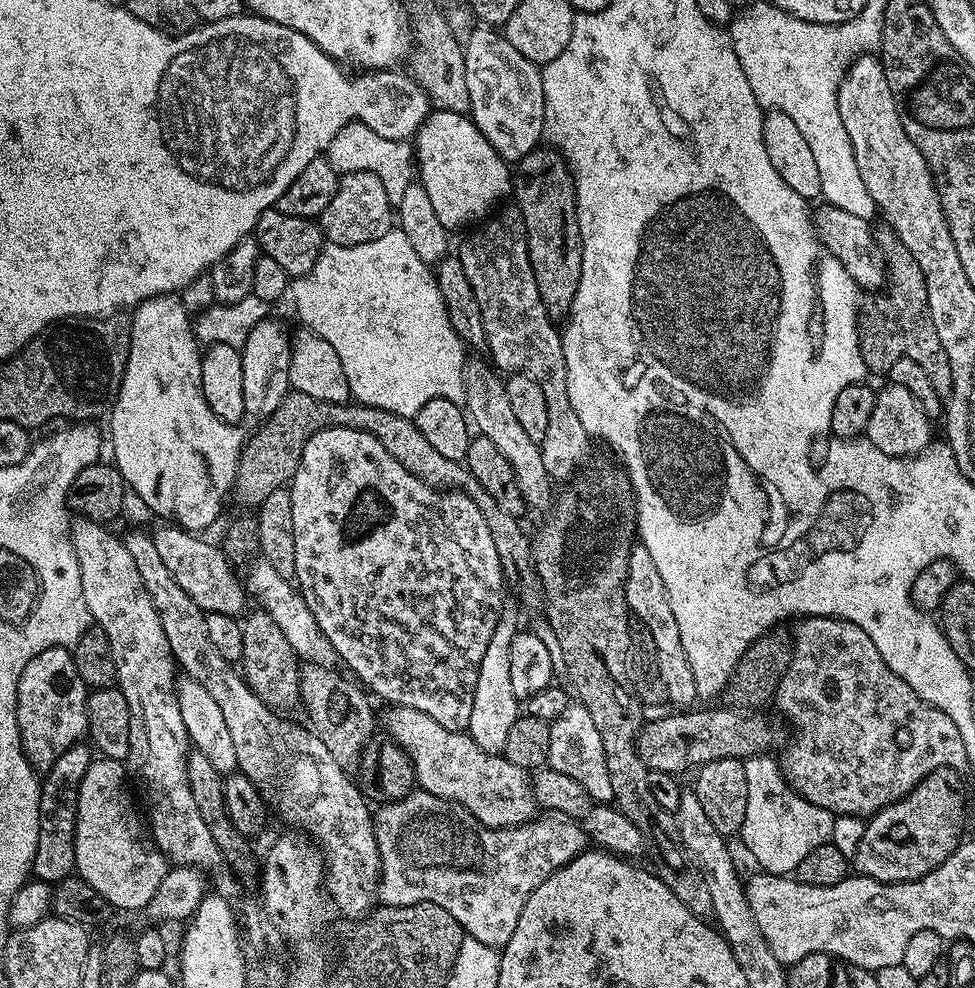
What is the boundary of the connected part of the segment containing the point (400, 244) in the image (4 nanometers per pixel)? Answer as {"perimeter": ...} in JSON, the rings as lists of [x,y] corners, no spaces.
{"perimeter":[[[406,233],[383,235],[372,242],[360,243],[354,247],[326,246],[319,251],[322,258],[322,298],[317,303],[317,315],[322,315],[326,322],[344,322],[344,346],[342,359],[345,376],[351,383],[351,397],[359,404],[370,405],[372,408],[391,408],[393,410],[417,410],[428,399],[426,380],[444,380],[448,376],[448,315],[446,308],[438,301],[438,293],[432,287],[431,273],[422,272],[424,263],[421,256],[413,251],[412,243]]]}

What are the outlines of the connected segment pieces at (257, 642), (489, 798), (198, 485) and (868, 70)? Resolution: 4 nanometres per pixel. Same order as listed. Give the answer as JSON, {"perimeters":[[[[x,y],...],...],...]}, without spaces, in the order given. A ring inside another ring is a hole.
{"perimeters":[[[[259,610],[249,611],[243,617],[244,629],[240,632],[240,656],[244,659],[242,675],[250,690],[274,711],[290,711],[299,709],[301,661],[296,655],[294,646],[286,642],[286,634],[282,634],[282,626],[270,618],[270,614]]],[[[400,714],[388,720],[386,735],[410,758],[414,766],[416,784],[422,791],[437,795],[438,798],[453,799],[460,803],[476,820],[477,825],[485,829],[510,829],[527,825],[537,815],[536,800],[532,797],[532,788],[528,785],[529,773],[507,760],[503,754],[487,752],[474,742],[467,731],[446,730],[446,726],[434,722],[434,718],[419,714]]],[[[156,306],[131,313],[133,338],[129,346],[129,360],[116,403],[110,409],[111,459],[122,474],[125,485],[136,491],[137,498],[150,511],[165,516],[168,519],[165,521],[173,525],[200,534],[203,528],[210,527],[219,518],[220,503],[227,496],[229,499],[233,491],[240,450],[244,447],[246,436],[234,425],[219,420],[216,408],[206,406],[206,397],[202,394],[202,348],[196,339],[193,317],[188,317],[184,308],[152,307]]],[[[873,59],[865,67],[846,74],[842,89],[842,126],[846,128],[859,173],[879,215],[891,224],[894,232],[904,236],[907,247],[925,256],[931,255],[932,244],[937,240],[951,241],[952,235],[932,181],[932,171],[918,146],[914,146],[906,134],[901,105],[900,108],[896,105],[897,93],[892,92],[886,82],[881,61]]]]}

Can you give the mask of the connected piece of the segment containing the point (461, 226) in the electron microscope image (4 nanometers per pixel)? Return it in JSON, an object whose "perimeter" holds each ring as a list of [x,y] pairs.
{"perimeter":[[[433,111],[414,138],[414,158],[419,181],[441,226],[455,234],[483,221],[489,215],[490,206],[499,205],[500,200],[511,195],[512,170],[484,135],[475,130],[452,130],[452,121],[452,113]]]}

